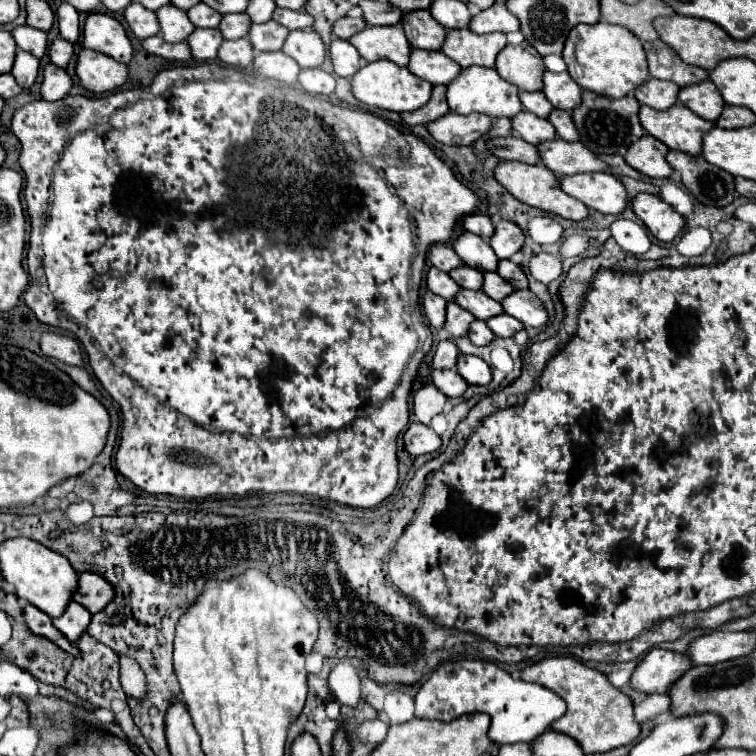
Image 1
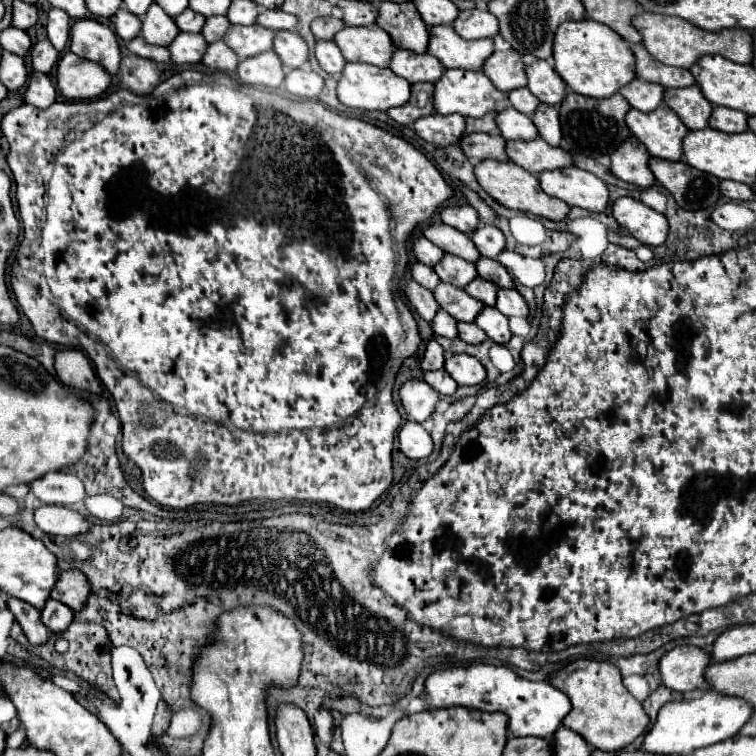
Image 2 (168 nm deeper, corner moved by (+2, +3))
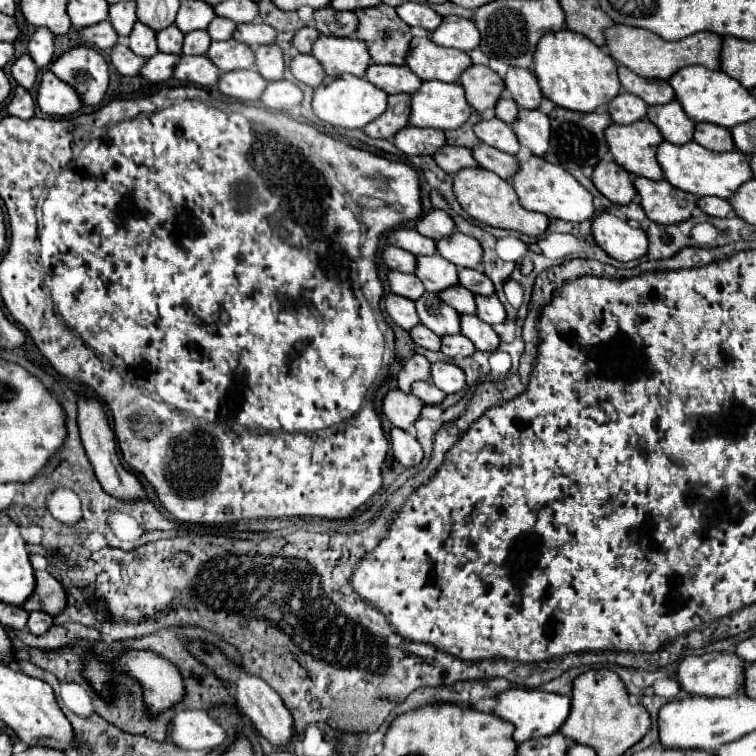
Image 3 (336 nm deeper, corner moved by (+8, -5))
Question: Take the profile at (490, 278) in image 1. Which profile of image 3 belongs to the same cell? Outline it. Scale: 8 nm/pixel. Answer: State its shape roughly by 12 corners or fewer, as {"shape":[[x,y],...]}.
{"shape":[[462,285],[444,289],[440,299],[458,313],[476,313],[474,293]]}

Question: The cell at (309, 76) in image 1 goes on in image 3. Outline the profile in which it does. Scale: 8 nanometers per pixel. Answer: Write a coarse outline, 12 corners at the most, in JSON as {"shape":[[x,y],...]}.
{"shape":[[286,79],[270,83],[260,101],[274,111],[302,103],[302,89]]}

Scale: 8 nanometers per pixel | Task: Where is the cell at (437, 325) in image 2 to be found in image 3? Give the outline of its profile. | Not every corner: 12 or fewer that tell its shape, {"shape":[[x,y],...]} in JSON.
{"shape":[[422,323],[410,331],[414,343],[438,351],[440,337]]}

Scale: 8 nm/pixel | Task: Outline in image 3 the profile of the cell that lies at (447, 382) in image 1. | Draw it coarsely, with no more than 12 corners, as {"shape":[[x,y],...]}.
{"shape":[[416,381],[412,393],[426,405],[440,405],[446,393],[432,381]]}

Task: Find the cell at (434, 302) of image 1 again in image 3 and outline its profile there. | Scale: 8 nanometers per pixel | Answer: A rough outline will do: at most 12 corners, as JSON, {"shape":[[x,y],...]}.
{"shape":[[386,295],[386,311],[406,331],[420,323],[414,301]]}

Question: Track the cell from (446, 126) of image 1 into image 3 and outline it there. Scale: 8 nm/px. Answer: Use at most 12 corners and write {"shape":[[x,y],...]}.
{"shape":[[412,129],[394,135],[406,155],[434,155],[446,135],[440,129]]}

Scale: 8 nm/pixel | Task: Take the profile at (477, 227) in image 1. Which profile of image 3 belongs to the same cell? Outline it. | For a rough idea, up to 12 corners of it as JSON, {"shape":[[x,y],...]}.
{"shape":[[434,209],[416,221],[426,237],[450,237],[456,225],[446,211]]}

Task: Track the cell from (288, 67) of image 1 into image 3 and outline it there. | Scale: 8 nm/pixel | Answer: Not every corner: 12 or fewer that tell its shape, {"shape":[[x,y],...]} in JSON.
{"shape":[[254,69],[220,75],[218,89],[238,101],[258,101],[268,81]]}

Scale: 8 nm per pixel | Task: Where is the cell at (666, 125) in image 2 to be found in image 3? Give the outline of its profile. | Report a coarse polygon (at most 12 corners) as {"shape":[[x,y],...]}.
{"shape":[[648,119],[612,123],[606,141],[632,175],[664,177],[656,149],[664,139]]}

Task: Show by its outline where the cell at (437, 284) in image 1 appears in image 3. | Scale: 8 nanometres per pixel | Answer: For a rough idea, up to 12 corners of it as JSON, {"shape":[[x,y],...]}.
{"shape":[[392,271],[390,291],[412,301],[426,291],[416,275]]}

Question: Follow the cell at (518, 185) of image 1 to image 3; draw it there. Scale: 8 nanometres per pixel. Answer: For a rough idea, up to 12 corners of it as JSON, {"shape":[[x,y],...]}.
{"shape":[[460,169],[460,205],[490,227],[540,237],[544,213],[524,209],[510,181]]}

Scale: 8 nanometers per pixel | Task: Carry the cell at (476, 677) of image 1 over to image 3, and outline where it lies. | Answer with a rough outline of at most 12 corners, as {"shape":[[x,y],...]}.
{"shape":[[512,687],[492,713],[510,721],[514,741],[556,733],[570,697]]}

